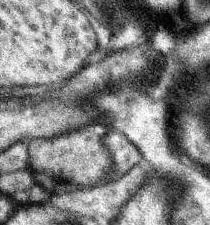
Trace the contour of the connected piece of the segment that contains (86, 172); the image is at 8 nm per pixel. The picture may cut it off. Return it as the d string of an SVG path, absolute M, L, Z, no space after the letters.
M85 128L50 138L32 139L28 141L28 156L28 170L35 183L50 195L107 183L104 175L110 171L110 165L113 163L109 151L102 145L101 138L94 134L94 131Z

